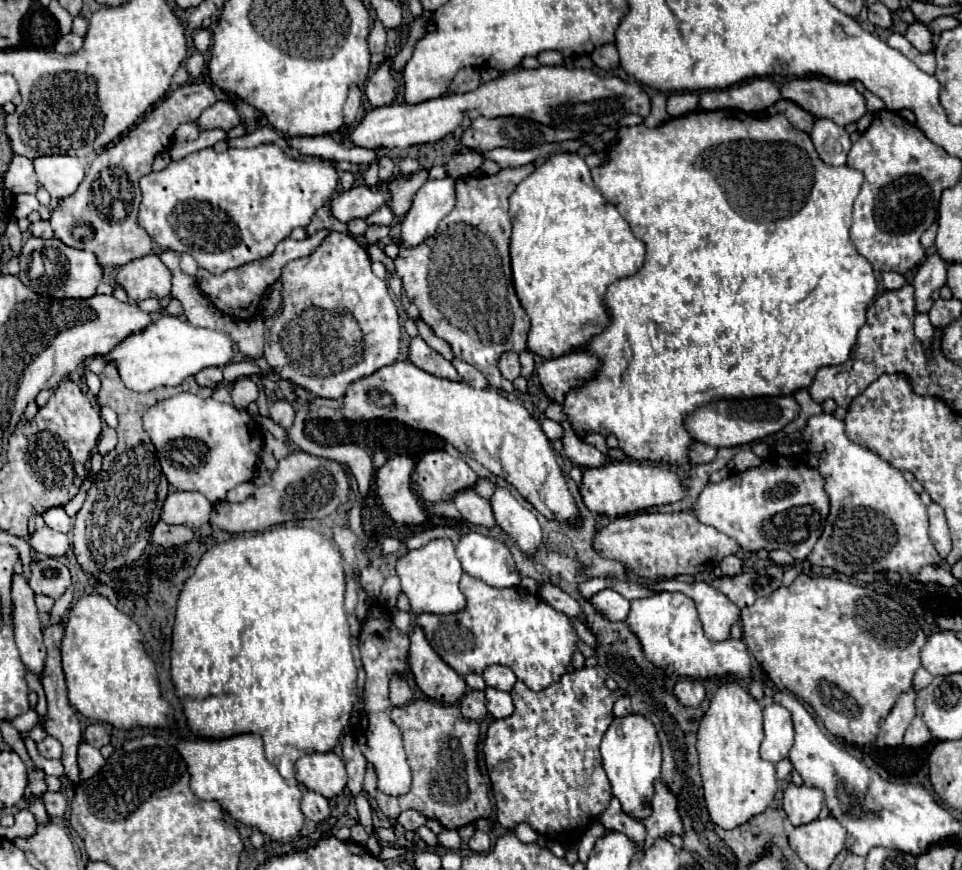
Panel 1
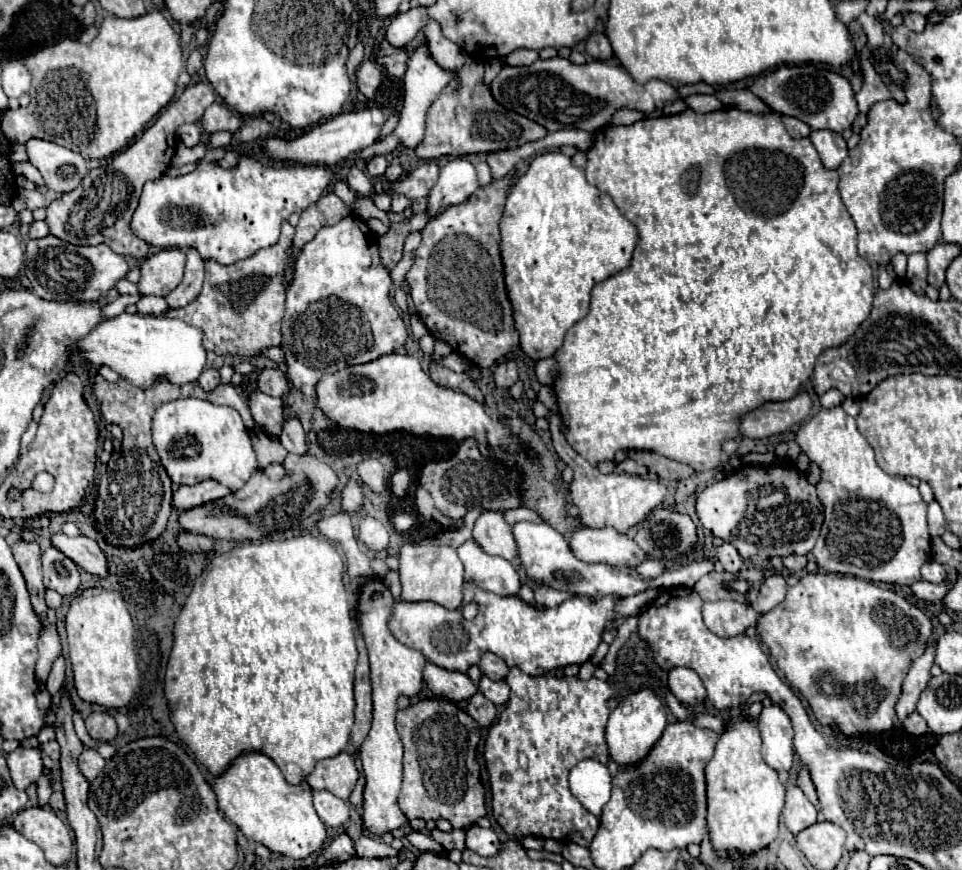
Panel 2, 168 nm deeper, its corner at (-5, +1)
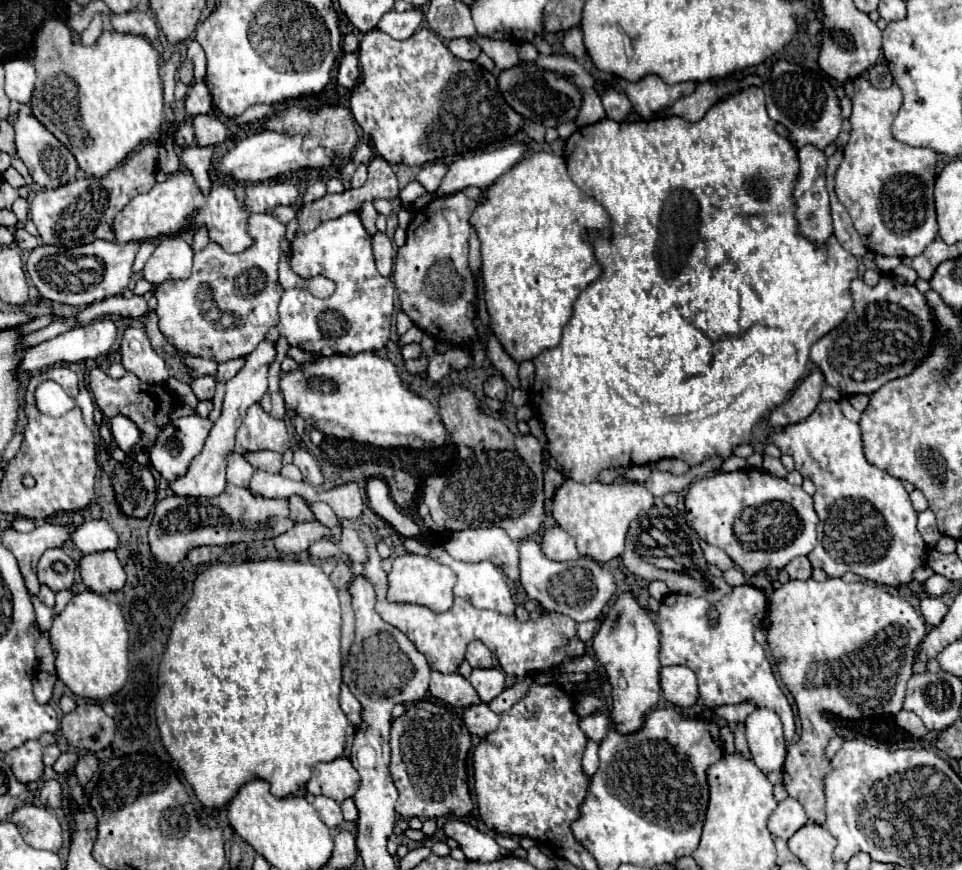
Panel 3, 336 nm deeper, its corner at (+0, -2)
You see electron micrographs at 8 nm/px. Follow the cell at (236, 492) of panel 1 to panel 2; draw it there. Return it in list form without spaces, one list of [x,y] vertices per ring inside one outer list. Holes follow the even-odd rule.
[[[205,480],[205,482],[197,482],[193,486],[179,486],[177,492],[173,492],[173,506],[177,508],[177,512],[201,506],[205,502],[217,500],[227,496],[231,490],[227,486],[221,486],[219,482],[213,480]]]

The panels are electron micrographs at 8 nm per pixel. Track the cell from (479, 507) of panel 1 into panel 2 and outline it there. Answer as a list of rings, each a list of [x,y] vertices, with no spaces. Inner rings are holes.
[[[483,512],[473,528],[473,542],[477,542],[487,554],[503,556],[505,560],[517,558],[517,544],[513,528],[497,512]]]

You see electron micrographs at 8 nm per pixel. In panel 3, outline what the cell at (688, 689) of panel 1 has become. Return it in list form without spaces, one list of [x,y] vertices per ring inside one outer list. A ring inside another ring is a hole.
[[[662,667],[660,685],[664,697],[678,707],[692,707],[698,699],[698,681],[688,667]]]

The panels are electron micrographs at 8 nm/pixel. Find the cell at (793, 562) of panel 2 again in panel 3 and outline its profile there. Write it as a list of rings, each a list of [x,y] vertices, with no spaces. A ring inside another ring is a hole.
[[[806,557],[792,559],[784,569],[788,571],[790,579],[810,579],[810,573],[812,573],[812,565]]]

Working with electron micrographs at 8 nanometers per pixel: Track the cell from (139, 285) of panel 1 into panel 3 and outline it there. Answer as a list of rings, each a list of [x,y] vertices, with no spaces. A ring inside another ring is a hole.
[[[180,235],[160,239],[156,251],[144,265],[144,279],[156,287],[164,281],[188,279],[192,271],[192,255],[190,245]]]

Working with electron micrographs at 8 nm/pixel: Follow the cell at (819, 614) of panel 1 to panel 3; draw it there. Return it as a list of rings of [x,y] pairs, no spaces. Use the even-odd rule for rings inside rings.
[[[792,579],[786,585],[782,585],[780,589],[776,589],[772,595],[768,595],[768,647],[770,653],[778,665],[778,673],[784,681],[784,685],[788,687],[788,691],[792,693],[792,697],[798,703],[798,709],[806,709],[806,711],[820,711],[820,713],[830,713],[834,717],[840,719],[866,719],[872,715],[896,715],[902,709],[902,701],[904,701],[904,693],[906,693],[906,683],[912,677],[912,661],[916,655],[918,645],[922,643],[924,635],[926,635],[926,621],[924,617],[904,599],[890,595],[888,591],[882,591],[876,585],[866,585],[864,581],[856,581],[856,583],[846,583],[842,579],[826,579],[822,583],[814,581],[814,579],[806,579],[806,581],[798,581]]]

